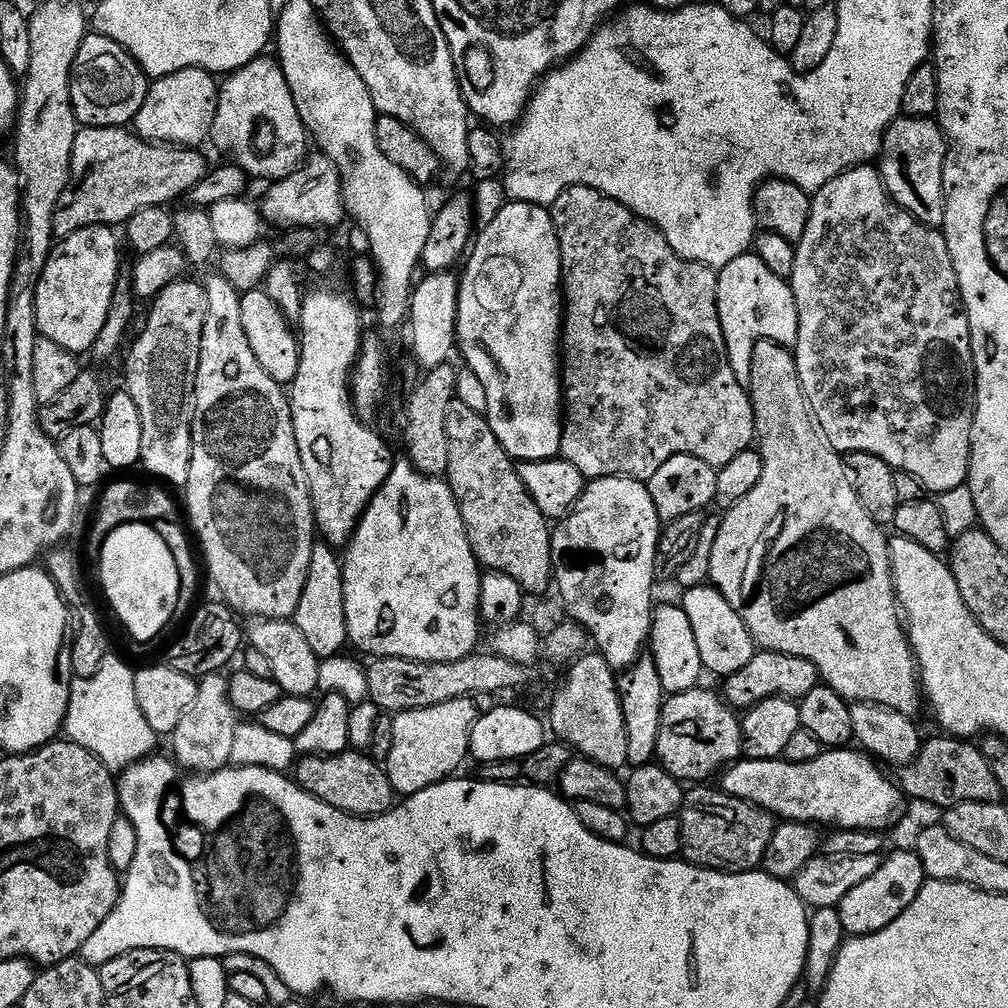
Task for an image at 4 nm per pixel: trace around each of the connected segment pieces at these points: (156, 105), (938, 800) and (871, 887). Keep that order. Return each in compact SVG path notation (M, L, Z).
M201 68L178 70L169 76L151 81L146 102L138 110L134 121L137 136L153 144L166 144L178 148L199 149L207 145L219 106L221 85L213 73Z
M936 734L933 740L925 739L920 745L916 760L899 769L898 783L905 797L925 800L928 804L937 804L940 810L952 808L962 802L1001 803L1002 797L998 778L986 762L975 743L960 738L949 738Z
M915 851L896 852L893 856L885 855L880 862L880 868L866 878L838 905L841 926L849 937L869 936L894 922L918 898L922 886L926 883L924 867Z

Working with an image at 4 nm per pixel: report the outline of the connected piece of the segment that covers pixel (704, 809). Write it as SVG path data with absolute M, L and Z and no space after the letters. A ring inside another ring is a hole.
M692 786L684 793L684 805L678 813L682 826L683 859L698 868L709 868L715 872L754 872L764 863L766 846L770 846L770 838L774 834L777 821L771 812L754 806L745 800L728 796L722 790L716 792L712 786Z

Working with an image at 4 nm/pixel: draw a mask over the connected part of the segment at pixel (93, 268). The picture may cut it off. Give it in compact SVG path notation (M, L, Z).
M95 224L63 237L53 247L46 262L46 270L42 270L42 278L36 287L36 330L43 339L58 342L62 350L70 350L77 354L91 353L98 334L102 334L102 326L106 326L106 318L110 314L110 306L116 293L116 282L122 276L120 272L122 240L112 232L115 231L111 227Z

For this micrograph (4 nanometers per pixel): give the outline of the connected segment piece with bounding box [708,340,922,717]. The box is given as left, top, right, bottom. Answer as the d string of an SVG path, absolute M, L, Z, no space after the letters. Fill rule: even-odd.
M759 340L754 346L754 354L750 358L750 380L747 381L746 387L752 398L752 408L756 412L758 451L760 457L763 458L762 477L754 489L750 490L740 502L733 504L723 513L721 529L714 539L710 556L708 580L711 587L716 588L722 594L722 598L726 598L726 602L734 607L734 602L738 598L736 592L740 586L738 576L755 576L764 572L764 588L760 591L760 599L748 609L747 619L744 621L748 633L761 649L806 658L820 671L821 681L849 702L877 704L883 708L901 712L903 716L915 717L916 711L922 708L922 696L914 683L912 648L906 639L906 628L902 623L901 613L898 611L896 593L892 591L892 573L888 567L888 540L880 533L883 532L881 525L875 524L870 518L870 514L866 514L866 510L862 510L858 496L845 472L843 457L833 451L824 437L820 435L819 428L815 425L811 412L808 411L808 403L804 401L795 355L783 344L773 340Z

